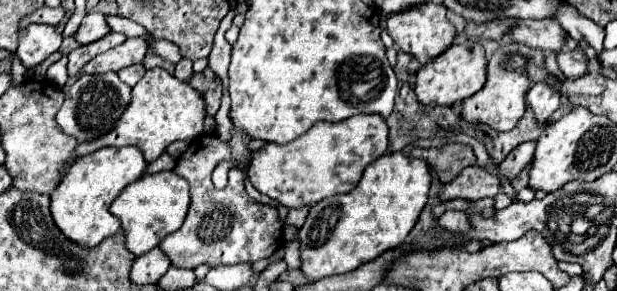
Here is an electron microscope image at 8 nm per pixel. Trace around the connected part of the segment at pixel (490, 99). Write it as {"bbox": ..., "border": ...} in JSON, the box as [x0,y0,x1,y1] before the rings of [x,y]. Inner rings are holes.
{"bbox":[463,44,545,132],"border":[[[507,44],[507,46],[499,46],[491,60],[489,60],[489,66],[487,66],[487,82],[485,86],[469,96],[465,102],[463,102],[463,118],[467,122],[485,122],[489,124],[493,130],[499,130],[499,132],[507,132],[507,130],[513,130],[517,126],[517,122],[521,120],[521,116],[525,114],[525,108],[527,108],[527,92],[531,88],[531,80],[527,76],[527,70],[507,70],[503,66],[503,60],[507,60],[509,56],[507,54],[521,54],[527,58],[527,62],[531,64],[543,64],[545,62],[545,56],[543,52],[539,50],[533,50],[533,48],[527,48],[523,44]]]}

